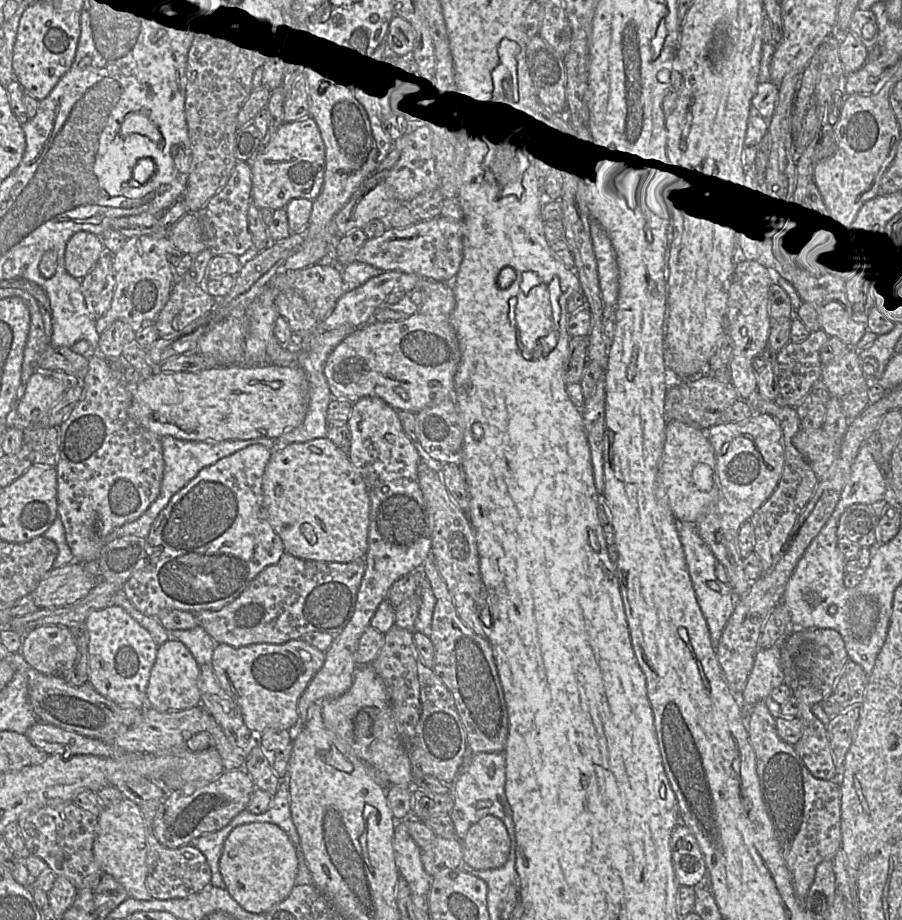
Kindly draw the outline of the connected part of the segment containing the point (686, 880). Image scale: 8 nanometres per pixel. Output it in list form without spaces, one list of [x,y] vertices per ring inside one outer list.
[[[683,823],[678,824],[671,835],[670,847],[677,883],[694,888],[708,871],[692,830]]]

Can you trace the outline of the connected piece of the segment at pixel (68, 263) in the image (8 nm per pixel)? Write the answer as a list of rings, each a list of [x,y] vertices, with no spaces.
[[[80,231],[67,242],[65,250],[65,268],[76,279],[85,277],[105,251],[105,246],[99,235]]]

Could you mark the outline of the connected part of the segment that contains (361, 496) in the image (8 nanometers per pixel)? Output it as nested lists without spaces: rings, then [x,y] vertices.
[[[327,437],[291,443],[272,453],[263,476],[264,507],[285,552],[297,558],[323,562],[349,563],[364,558],[368,551],[370,498],[348,454]]]

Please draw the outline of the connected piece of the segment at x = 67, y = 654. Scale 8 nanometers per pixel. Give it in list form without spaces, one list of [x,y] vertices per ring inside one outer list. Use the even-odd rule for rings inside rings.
[[[46,625],[24,634],[20,654],[39,672],[64,678],[76,664],[78,647],[69,627]]]

